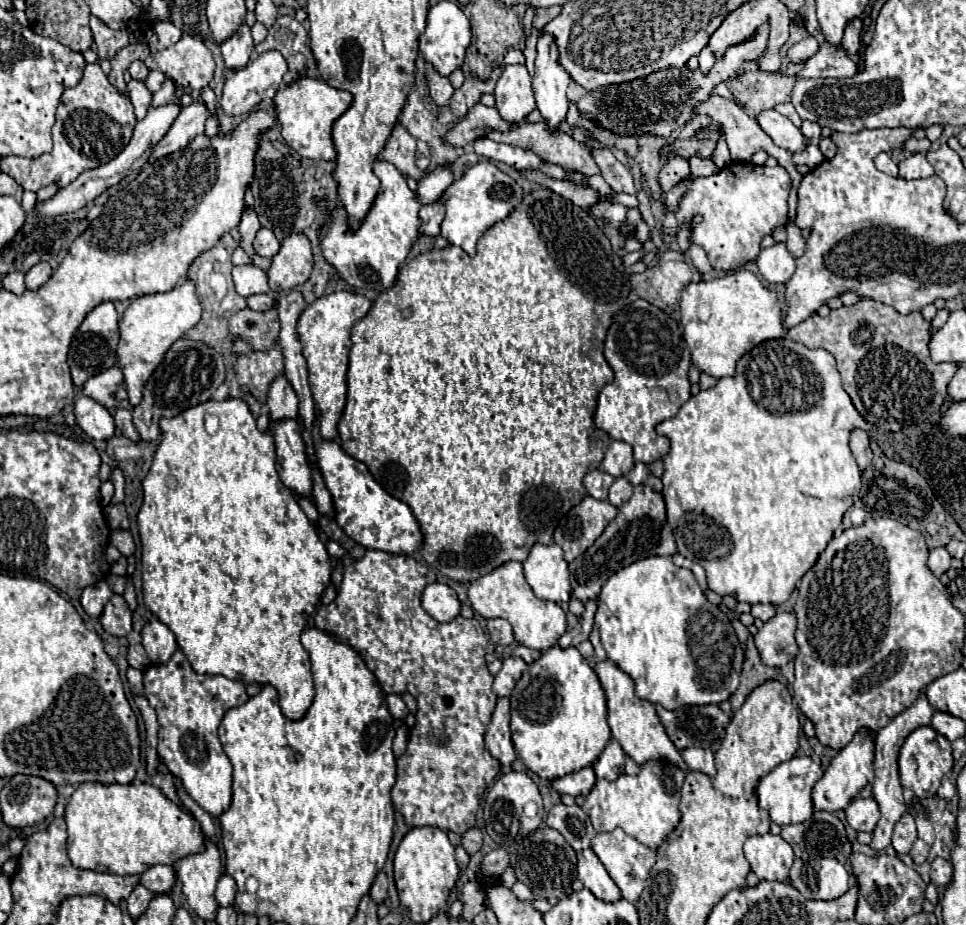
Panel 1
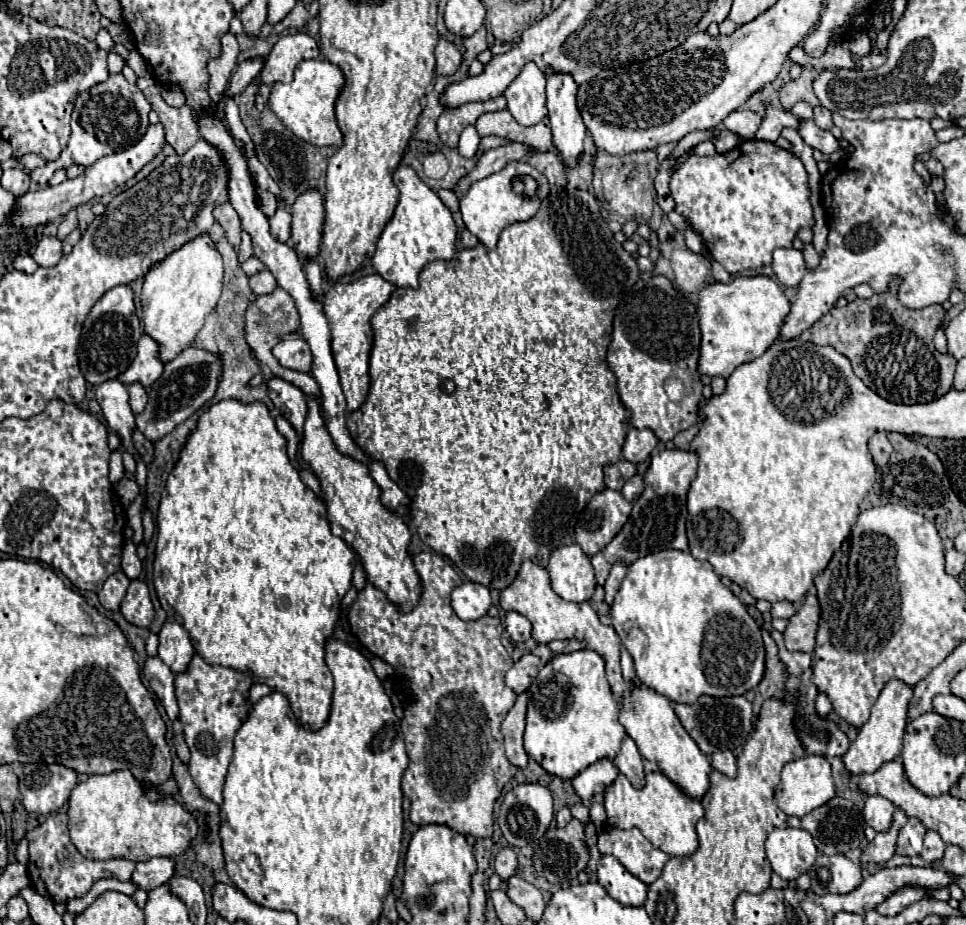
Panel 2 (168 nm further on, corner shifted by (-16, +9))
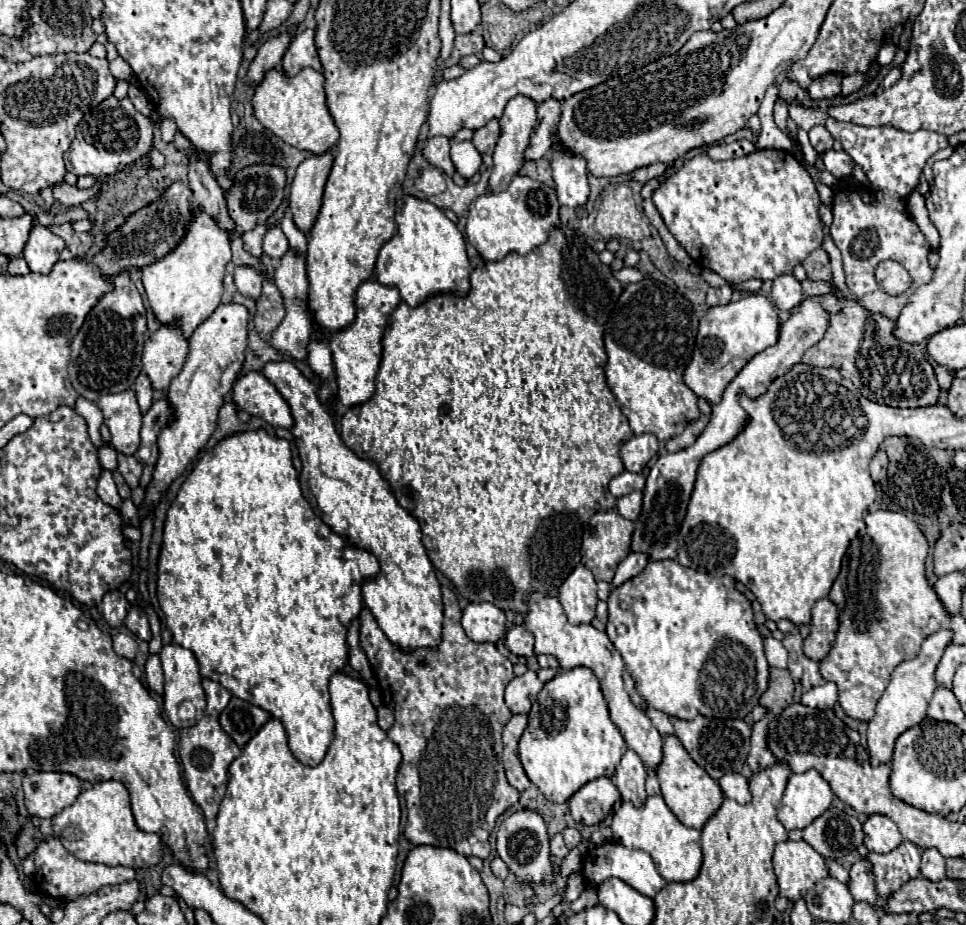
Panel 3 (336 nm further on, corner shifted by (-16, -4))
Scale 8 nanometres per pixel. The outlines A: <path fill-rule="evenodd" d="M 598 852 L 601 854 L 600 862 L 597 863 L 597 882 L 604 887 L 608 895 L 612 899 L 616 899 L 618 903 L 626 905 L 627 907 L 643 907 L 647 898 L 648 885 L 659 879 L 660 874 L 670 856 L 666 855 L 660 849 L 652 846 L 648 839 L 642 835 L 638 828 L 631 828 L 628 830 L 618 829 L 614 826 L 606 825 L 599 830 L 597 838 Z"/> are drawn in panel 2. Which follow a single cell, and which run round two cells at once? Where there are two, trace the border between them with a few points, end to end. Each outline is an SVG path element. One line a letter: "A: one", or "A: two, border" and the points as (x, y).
A: two, border (601, 856), (611, 854), (647, 885)

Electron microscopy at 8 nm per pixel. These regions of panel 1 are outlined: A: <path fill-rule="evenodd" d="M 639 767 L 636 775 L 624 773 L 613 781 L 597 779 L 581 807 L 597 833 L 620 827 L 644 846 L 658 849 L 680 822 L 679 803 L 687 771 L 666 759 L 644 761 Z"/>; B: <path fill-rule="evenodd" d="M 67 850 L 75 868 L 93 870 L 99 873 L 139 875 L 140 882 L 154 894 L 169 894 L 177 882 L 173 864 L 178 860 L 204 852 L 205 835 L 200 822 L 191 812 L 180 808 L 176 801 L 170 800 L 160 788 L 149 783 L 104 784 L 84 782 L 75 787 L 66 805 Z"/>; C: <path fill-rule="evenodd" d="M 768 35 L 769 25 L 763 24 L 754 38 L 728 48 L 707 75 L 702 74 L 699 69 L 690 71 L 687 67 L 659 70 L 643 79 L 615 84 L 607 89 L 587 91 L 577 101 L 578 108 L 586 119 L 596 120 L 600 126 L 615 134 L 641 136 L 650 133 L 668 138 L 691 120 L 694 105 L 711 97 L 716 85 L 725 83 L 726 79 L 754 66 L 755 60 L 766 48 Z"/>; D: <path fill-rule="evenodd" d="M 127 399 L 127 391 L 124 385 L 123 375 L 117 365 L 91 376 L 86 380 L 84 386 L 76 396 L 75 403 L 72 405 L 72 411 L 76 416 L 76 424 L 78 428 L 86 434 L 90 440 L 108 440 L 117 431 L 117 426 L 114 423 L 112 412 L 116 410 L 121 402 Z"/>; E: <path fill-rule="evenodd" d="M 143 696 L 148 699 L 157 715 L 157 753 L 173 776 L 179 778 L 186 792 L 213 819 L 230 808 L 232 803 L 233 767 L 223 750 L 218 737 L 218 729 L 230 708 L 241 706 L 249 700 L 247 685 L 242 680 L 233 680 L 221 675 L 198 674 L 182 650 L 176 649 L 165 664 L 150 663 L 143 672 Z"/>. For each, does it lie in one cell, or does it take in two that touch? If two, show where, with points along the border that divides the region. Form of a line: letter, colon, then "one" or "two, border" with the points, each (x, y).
A: one
B: two, border (172, 866), (157, 863), (138, 874)
C: one
D: two, border (79, 394), (91, 397), (111, 412)
E: one

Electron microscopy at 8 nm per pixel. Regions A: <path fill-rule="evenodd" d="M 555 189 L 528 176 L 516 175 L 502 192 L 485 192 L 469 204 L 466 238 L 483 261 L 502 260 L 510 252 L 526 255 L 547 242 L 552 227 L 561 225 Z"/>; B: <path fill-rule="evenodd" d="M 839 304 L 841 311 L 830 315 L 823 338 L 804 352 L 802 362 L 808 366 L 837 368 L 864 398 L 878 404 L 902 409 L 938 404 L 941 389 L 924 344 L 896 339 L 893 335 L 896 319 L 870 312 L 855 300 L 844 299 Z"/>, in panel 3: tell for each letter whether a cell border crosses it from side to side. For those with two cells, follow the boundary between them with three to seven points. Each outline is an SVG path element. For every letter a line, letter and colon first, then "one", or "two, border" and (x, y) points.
A: one
B: one

